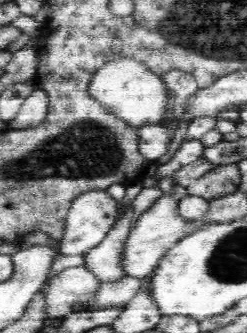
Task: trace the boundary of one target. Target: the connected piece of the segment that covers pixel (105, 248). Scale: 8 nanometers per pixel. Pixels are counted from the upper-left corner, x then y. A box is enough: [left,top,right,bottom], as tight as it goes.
[84,204,134,282]

